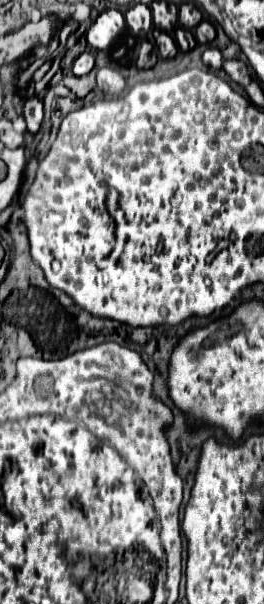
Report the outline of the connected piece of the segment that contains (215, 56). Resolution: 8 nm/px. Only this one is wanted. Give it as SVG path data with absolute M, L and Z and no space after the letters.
M207 48L207 50L203 52L203 64L205 64L207 68L219 72L221 66L223 66L223 56L221 56L221 52L219 52L217 48Z

